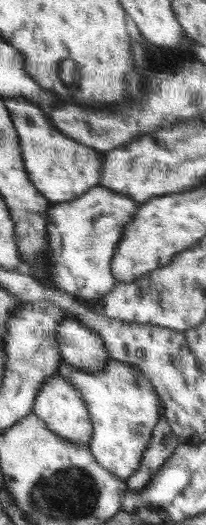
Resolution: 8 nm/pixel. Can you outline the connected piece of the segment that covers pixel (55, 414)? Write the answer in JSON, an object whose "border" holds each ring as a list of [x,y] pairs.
{"border":[[[57,372],[50,379],[47,379],[38,389],[32,413],[43,420],[47,424],[47,428],[65,438],[65,440],[88,446],[93,433],[92,421],[81,392],[73,386],[71,380],[62,377]]]}

